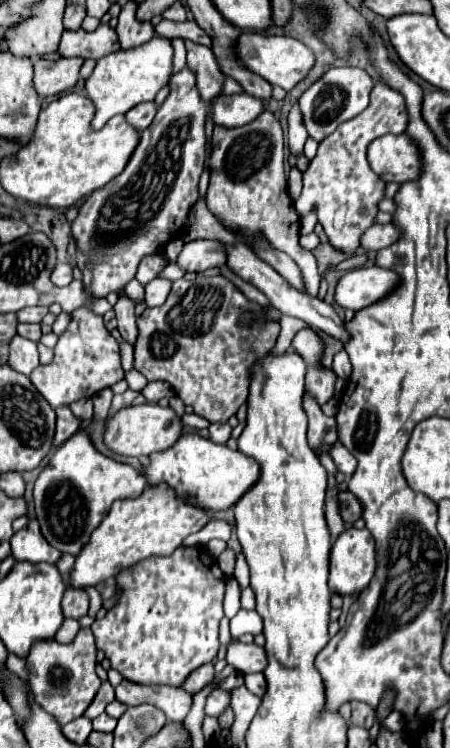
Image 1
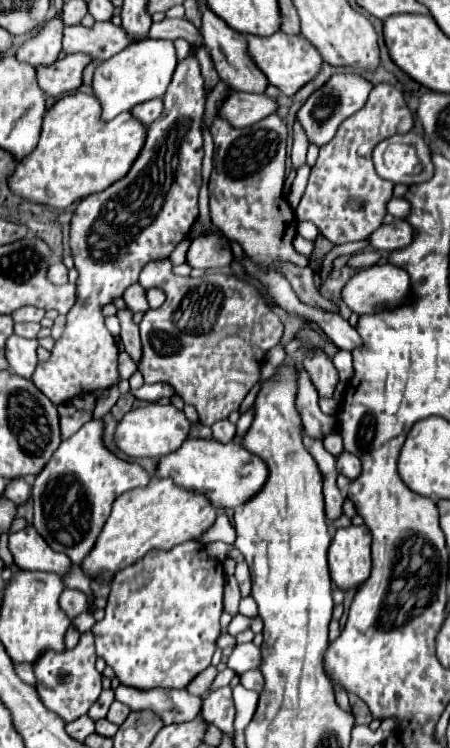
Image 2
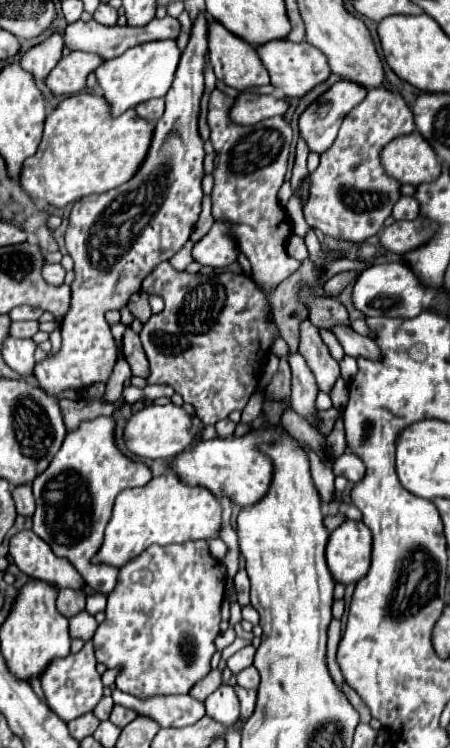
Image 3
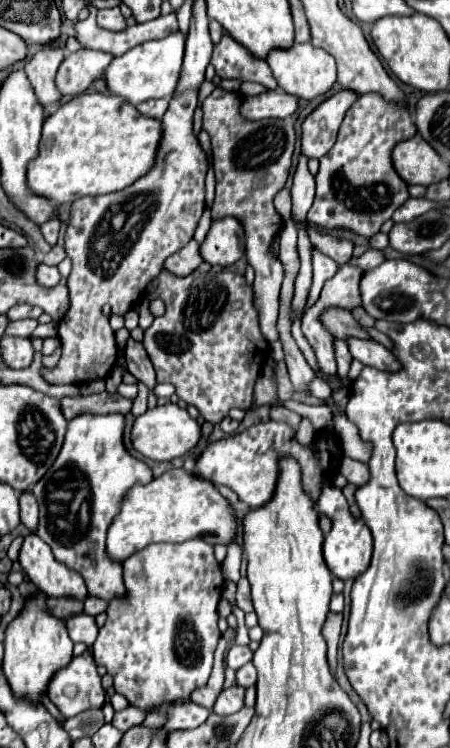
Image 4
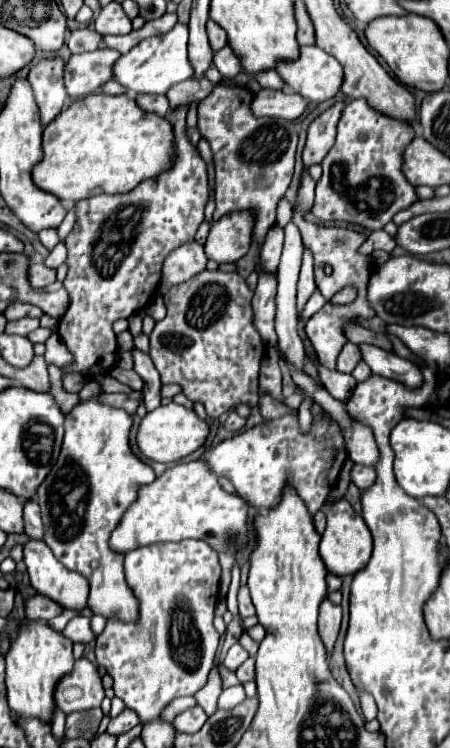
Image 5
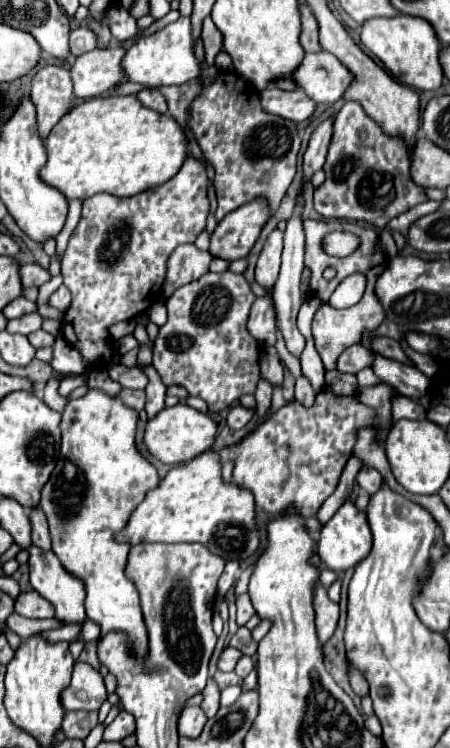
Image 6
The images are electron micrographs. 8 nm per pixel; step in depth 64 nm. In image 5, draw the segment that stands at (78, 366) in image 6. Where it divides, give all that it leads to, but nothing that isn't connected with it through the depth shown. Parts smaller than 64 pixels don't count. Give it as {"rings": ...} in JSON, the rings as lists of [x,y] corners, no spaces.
{"rings":[[[56,332],[46,340],[44,358],[46,358],[46,362],[52,362],[52,364],[56,364],[56,366],[64,366],[64,364],[68,364],[68,362],[72,360],[72,356],[68,354],[62,338],[60,338]]]}

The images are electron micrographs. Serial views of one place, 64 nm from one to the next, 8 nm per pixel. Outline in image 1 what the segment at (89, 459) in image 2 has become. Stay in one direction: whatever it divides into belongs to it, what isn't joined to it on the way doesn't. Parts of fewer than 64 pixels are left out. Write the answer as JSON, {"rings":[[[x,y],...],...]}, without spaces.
{"rings":[[[78,432],[56,450],[34,484],[34,506],[42,536],[60,552],[76,556],[88,542],[92,530],[108,514],[110,504],[140,496],[146,484],[146,478],[138,470],[102,456],[88,436]]]}

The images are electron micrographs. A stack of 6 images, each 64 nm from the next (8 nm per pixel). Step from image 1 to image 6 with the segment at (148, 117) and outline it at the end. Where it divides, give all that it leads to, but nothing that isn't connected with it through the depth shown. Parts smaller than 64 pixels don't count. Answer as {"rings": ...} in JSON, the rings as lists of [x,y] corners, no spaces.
{"rings":[[[140,90],[136,96],[140,98],[140,102],[142,102],[146,108],[156,110],[158,114],[166,114],[166,112],[168,112],[166,98],[164,98],[158,90]]]}

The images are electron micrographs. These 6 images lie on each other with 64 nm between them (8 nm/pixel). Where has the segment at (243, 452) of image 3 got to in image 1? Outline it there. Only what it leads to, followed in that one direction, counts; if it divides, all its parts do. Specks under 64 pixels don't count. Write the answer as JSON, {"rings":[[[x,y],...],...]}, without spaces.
{"rings":[[[182,434],[180,440],[172,444],[172,448],[152,454],[142,474],[146,476],[150,486],[160,486],[164,482],[176,492],[180,500],[196,504],[198,508],[206,508],[210,512],[222,512],[234,506],[236,500],[258,480],[260,468],[252,458],[244,456],[238,450],[214,444],[200,434]]]}

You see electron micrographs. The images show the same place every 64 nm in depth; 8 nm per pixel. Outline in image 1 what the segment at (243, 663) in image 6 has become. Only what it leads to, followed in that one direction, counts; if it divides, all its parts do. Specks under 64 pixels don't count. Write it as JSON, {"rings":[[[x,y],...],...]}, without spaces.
{"rings":[[[258,672],[258,674],[248,674],[246,676],[246,688],[252,692],[252,694],[256,694],[258,698],[262,698],[264,696],[264,692],[266,692],[266,678]]]}

